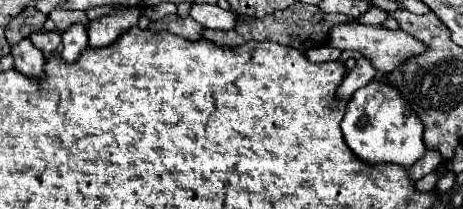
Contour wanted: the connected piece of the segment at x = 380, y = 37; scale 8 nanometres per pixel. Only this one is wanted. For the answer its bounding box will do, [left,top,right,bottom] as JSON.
[329,23,427,73]

